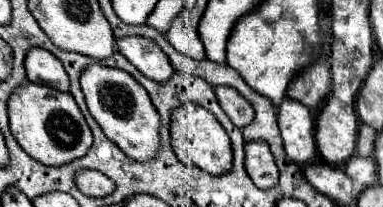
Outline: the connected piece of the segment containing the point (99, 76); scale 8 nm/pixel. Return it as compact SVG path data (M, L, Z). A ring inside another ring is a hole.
M89 64L81 72L81 90L85 94L85 102L89 102L91 116L109 140L113 140L133 160L145 162L153 158L159 146L159 114L151 104L147 90L131 74L119 68Z

